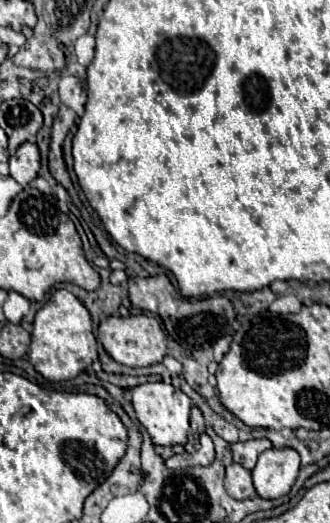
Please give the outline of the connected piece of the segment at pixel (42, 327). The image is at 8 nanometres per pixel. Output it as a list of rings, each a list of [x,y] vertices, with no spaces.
[[[56,289],[46,305],[36,313],[32,323],[32,343],[29,346],[30,363],[48,381],[66,381],[84,371],[98,359],[96,339],[92,333],[92,321],[88,309],[80,305],[80,299],[66,289]]]

